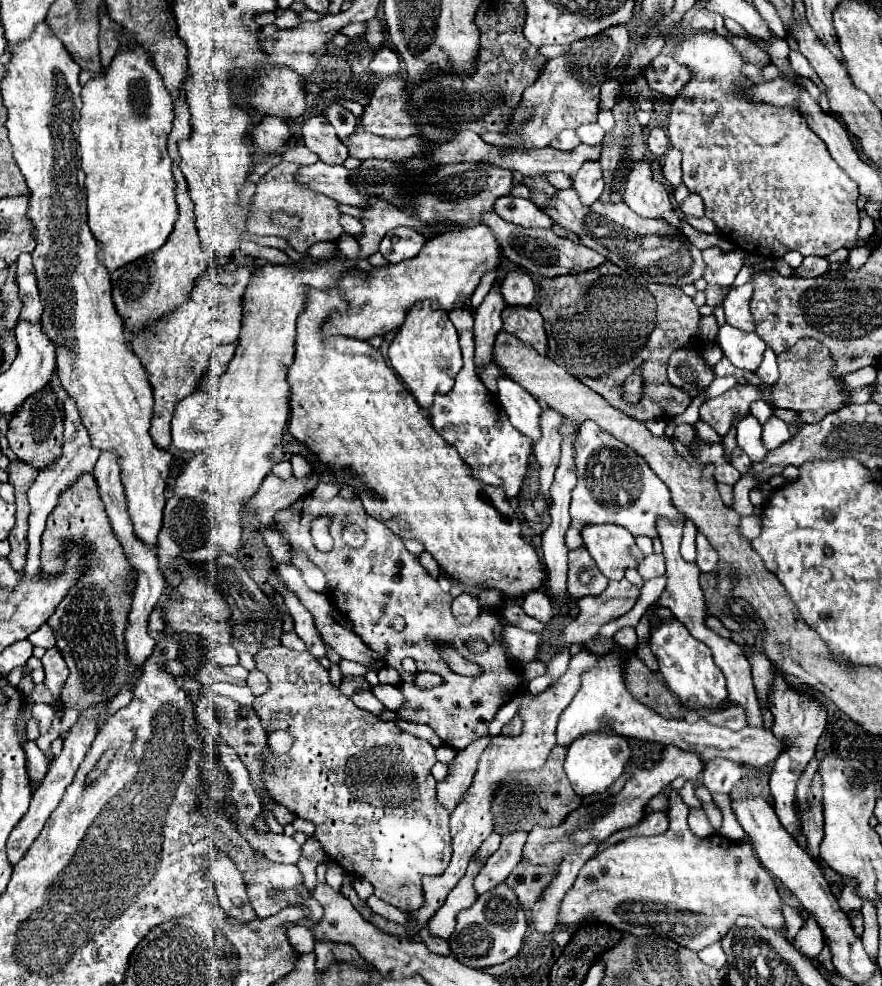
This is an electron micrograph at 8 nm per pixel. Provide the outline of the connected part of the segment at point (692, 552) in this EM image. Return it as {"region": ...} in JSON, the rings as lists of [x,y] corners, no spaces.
{"region":[[[687,521],[684,525],[684,537],[682,537],[682,545],[680,545],[680,553],[688,563],[695,562],[696,559],[696,533],[698,529],[694,527],[692,521]]]}

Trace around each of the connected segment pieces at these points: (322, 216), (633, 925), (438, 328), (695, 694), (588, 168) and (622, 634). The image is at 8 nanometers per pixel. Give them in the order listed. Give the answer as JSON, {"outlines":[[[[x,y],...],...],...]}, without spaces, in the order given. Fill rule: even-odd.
{"outlines":[[[[282,161],[280,165],[272,167],[256,185],[256,193],[254,193],[254,201],[250,207],[250,221],[248,221],[248,231],[256,233],[256,235],[278,235],[288,239],[288,243],[302,255],[306,255],[308,247],[318,243],[318,241],[338,241],[344,235],[344,229],[340,225],[340,209],[338,203],[334,199],[330,199],[328,195],[318,195],[318,191],[306,191],[306,187],[302,187],[302,183],[296,181],[296,173],[298,173],[298,163],[286,163]],[[272,211],[286,211],[286,213],[294,213],[302,219],[300,227],[296,231],[288,229],[288,227],[280,227],[276,223],[270,223],[270,213]]],[[[674,789],[670,793],[670,829],[662,835],[654,837],[630,837],[620,843],[610,845],[602,853],[594,855],[584,863],[580,869],[574,885],[564,895],[560,909],[558,909],[558,921],[562,927],[574,927],[582,919],[596,919],[600,923],[606,923],[622,933],[634,933],[634,935],[666,935],[674,939],[676,943],[684,943],[684,947],[690,947],[694,951],[700,951],[708,947],[714,941],[720,941],[726,931],[732,927],[736,917],[750,915],[760,919],[766,927],[782,929],[782,901],[778,897],[778,891],[774,887],[774,881],[770,873],[758,863],[752,847],[748,843],[732,843],[730,839],[722,835],[710,835],[706,839],[698,839],[688,823],[688,811],[690,807],[680,799],[678,791]]],[[[428,301],[416,303],[396,333],[388,349],[388,359],[400,379],[406,383],[408,391],[414,395],[422,409],[430,409],[434,395],[444,395],[452,389],[456,375],[462,369],[462,353],[458,343],[458,333],[448,319],[446,311],[432,309]]],[[[672,617],[668,621],[654,625],[650,633],[650,647],[658,659],[664,681],[684,705],[700,709],[700,707],[722,707],[726,703],[726,681],[720,667],[714,663],[710,649],[702,641],[694,639],[686,631],[686,627],[678,623],[678,619]]],[[[598,161],[584,163],[580,171],[574,175],[574,189],[578,191],[578,197],[584,205],[592,205],[602,189],[604,189],[604,179],[602,179],[602,167]]],[[[623,627],[614,635],[614,641],[618,645],[633,650],[637,645],[637,634],[633,627]]]]}

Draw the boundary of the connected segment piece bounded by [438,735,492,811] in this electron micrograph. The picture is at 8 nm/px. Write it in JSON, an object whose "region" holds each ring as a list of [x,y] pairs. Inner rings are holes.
{"region":[[[484,735],[482,739],[476,739],[466,749],[458,751],[456,759],[448,765],[446,781],[438,783],[438,801],[448,811],[454,811],[454,807],[460,801],[460,797],[470,787],[470,783],[474,779],[474,773],[476,773],[478,759],[480,759],[482,751],[488,747],[490,739],[492,739],[492,735]]]}

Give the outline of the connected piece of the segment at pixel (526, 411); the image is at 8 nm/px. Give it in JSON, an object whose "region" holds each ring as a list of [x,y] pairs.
{"region":[[[498,377],[498,393],[496,399],[502,403],[504,411],[510,417],[510,423],[514,423],[514,427],[528,435],[532,441],[536,441],[540,437],[540,413],[546,410],[548,405],[543,402],[536,401],[528,391],[522,391],[522,387],[518,387],[518,383],[514,383],[512,379],[506,377]]]}

